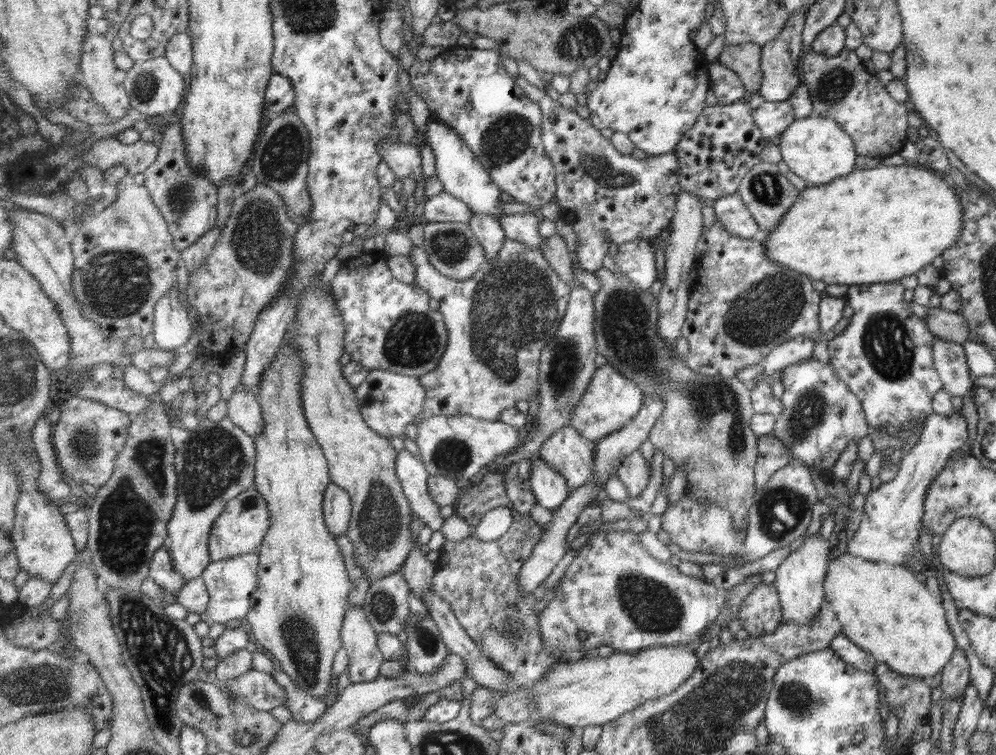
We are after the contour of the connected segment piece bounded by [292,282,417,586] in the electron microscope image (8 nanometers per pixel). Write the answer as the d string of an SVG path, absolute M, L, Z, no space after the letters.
M318 282L307 289L304 297L301 297L294 328L296 329L292 329L292 340L298 344L306 367L301 381L306 417L317 442L322 446L328 458L332 482L351 495L352 522L346 535L355 547L357 564L363 568L370 586L373 586L373 582L379 582L391 574L396 574L399 568L403 568L405 560L411 556L411 551L417 545L416 538L412 536L412 530L410 530L414 512L404 493L401 479L397 476L398 451L391 446L391 442L385 435L379 434L368 425L368 422L365 422L361 412L361 403L356 395L356 386L353 386L344 375L341 357L345 353L346 326L332 290L327 292L319 286Z

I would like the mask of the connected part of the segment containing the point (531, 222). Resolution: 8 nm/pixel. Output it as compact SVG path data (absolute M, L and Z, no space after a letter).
M534 213L507 214L501 218L501 225L506 232L506 238L517 239L540 251L546 238L540 235L539 218Z

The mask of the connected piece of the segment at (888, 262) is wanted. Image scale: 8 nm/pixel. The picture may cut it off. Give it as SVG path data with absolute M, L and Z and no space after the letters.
M905 163L901 166L877 166L865 169L853 169L849 174L834 178L831 182L820 185L808 185L803 190L798 191L795 202L787 208L775 230L771 230L766 235L766 239L761 241L764 254L768 260L776 262L789 270L794 270L799 274L804 274L810 278L811 282L821 282L827 284L859 285L861 283L871 284L876 282L899 281L903 276L915 275L917 270L923 266L931 264L935 256L939 256L942 250L949 248L961 234L961 216L963 208L959 204L958 198L953 194L953 189L949 185L949 180L929 168Z

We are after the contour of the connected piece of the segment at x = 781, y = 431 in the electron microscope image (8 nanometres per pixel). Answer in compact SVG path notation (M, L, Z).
M813 356L805 362L785 366L785 369L780 370L778 376L783 385L783 392L778 398L782 409L775 416L775 422L770 434L786 446L793 460L801 462L808 469L814 468L819 472L823 472L828 468L832 468L841 451L845 450L845 447L852 440L858 442L860 438L866 435L868 426L865 422L861 403L852 392L847 390L845 383L837 378L829 364L822 364Z

